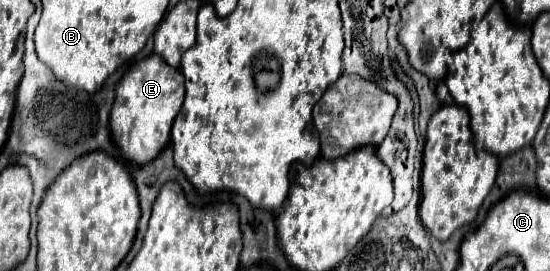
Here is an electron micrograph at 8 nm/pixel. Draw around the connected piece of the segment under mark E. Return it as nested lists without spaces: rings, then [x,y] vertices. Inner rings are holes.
[[[152,54],[130,68],[118,82],[114,106],[110,110],[110,130],[114,144],[126,160],[144,166],[152,162],[168,144],[172,122],[184,102],[184,76],[178,68],[168,66],[158,54]]]

